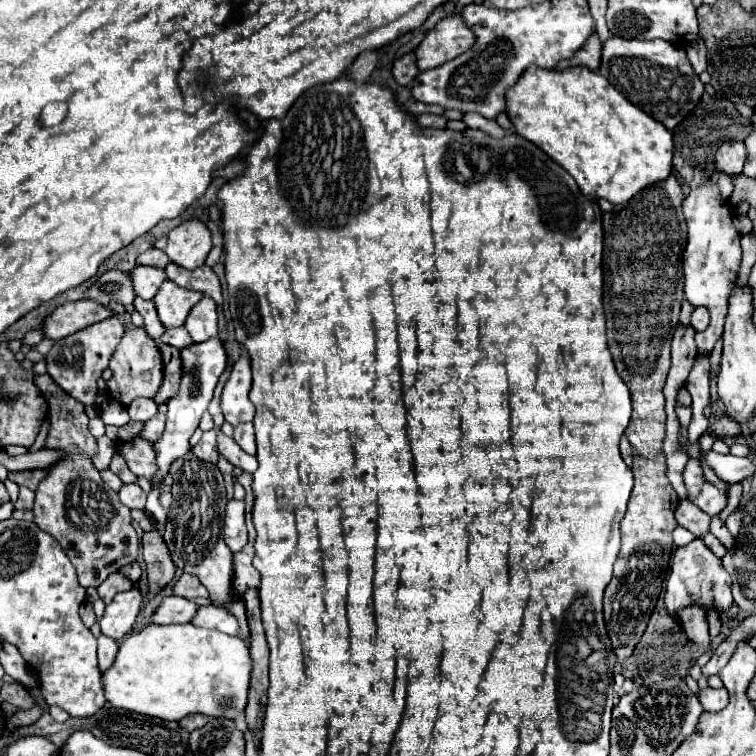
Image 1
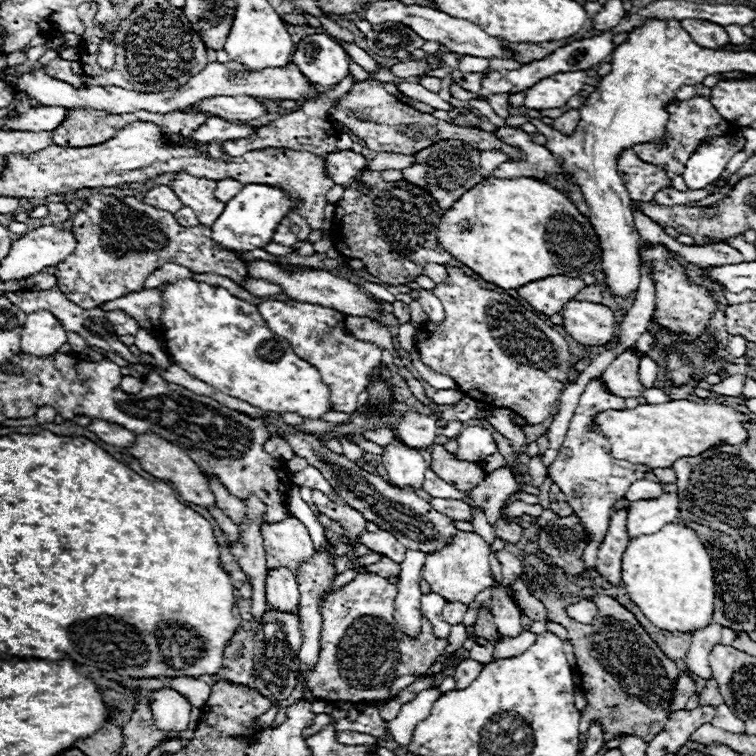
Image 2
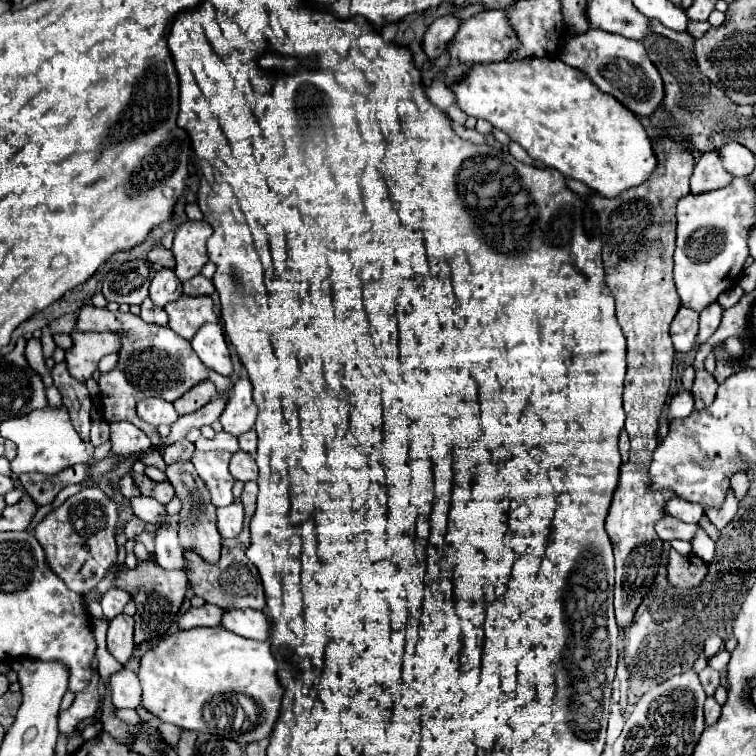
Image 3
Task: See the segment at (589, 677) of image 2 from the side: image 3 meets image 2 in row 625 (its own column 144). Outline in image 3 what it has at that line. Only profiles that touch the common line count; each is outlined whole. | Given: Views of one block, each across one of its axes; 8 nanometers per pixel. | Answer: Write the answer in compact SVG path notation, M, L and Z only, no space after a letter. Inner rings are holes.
M154 560L138 562L136 570L126 570L126 574L120 574L120 578L114 582L114 586L130 592L134 596L134 602L136 602L136 614L134 614L134 620L136 620L134 642L136 644L140 644L144 640L158 638L170 628L170 624L172 624L182 600L184 600L186 584L188 584L186 572L164 570Z

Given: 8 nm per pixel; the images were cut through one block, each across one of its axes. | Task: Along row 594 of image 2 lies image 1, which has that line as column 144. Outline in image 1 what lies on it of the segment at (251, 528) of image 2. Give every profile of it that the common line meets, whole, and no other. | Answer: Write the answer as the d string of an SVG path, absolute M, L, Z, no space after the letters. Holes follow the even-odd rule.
M148 248L146 252L142 252L138 258L136 258L136 264L144 264L144 266L156 266L156 268L166 268L170 264L168 256L158 250L158 248Z

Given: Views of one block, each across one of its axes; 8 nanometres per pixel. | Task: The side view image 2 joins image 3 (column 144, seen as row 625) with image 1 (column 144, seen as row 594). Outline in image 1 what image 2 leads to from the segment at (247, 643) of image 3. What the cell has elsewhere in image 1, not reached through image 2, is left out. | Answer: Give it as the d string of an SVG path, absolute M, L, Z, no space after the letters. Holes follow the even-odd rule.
M150 624L144 630L132 632L124 638L116 662L102 674L102 682L106 690L106 700L114 708L124 708L130 712L162 720L180 720L188 714L204 714L210 718L236 720L248 704L252 666L254 664L250 650L242 638L234 638L218 630L196 628L194 624L176 624L176 626Z

